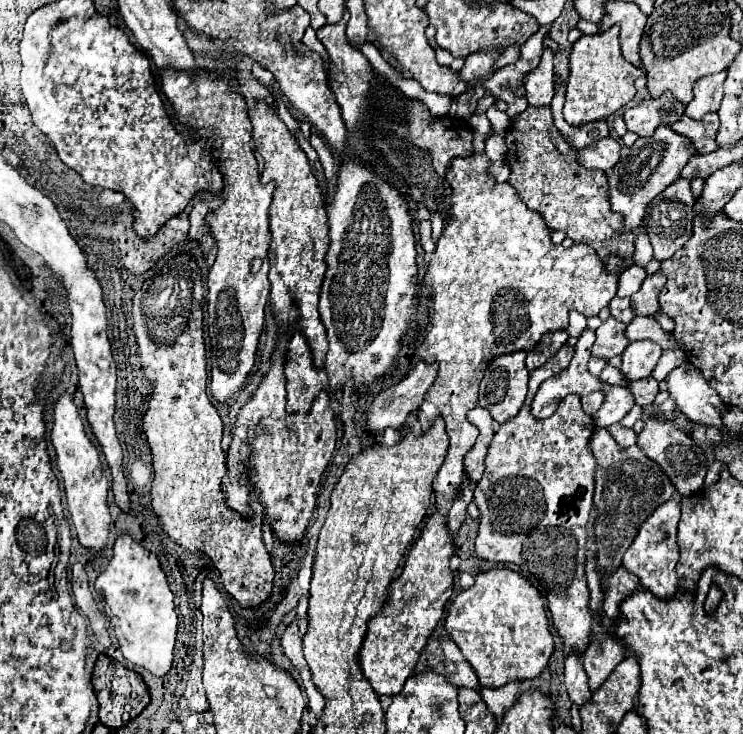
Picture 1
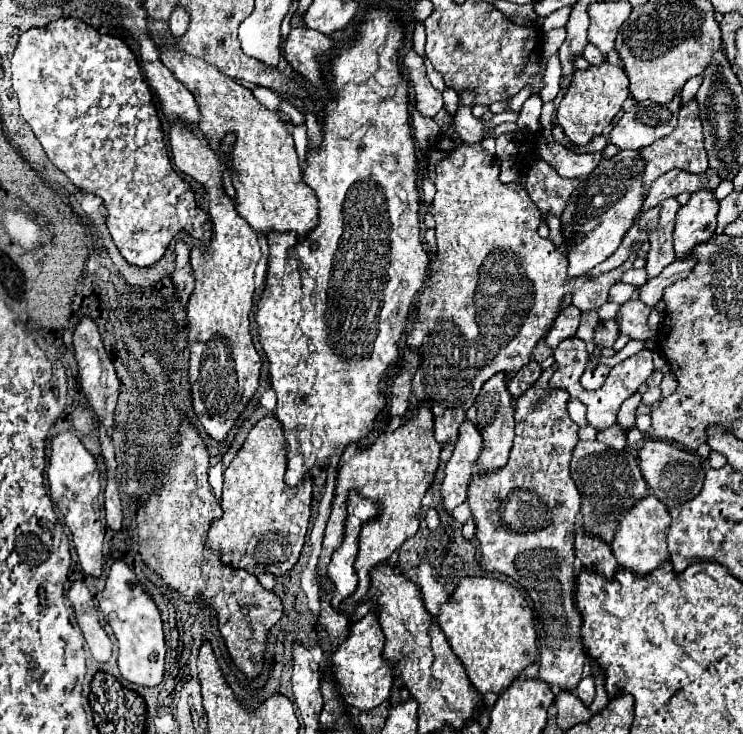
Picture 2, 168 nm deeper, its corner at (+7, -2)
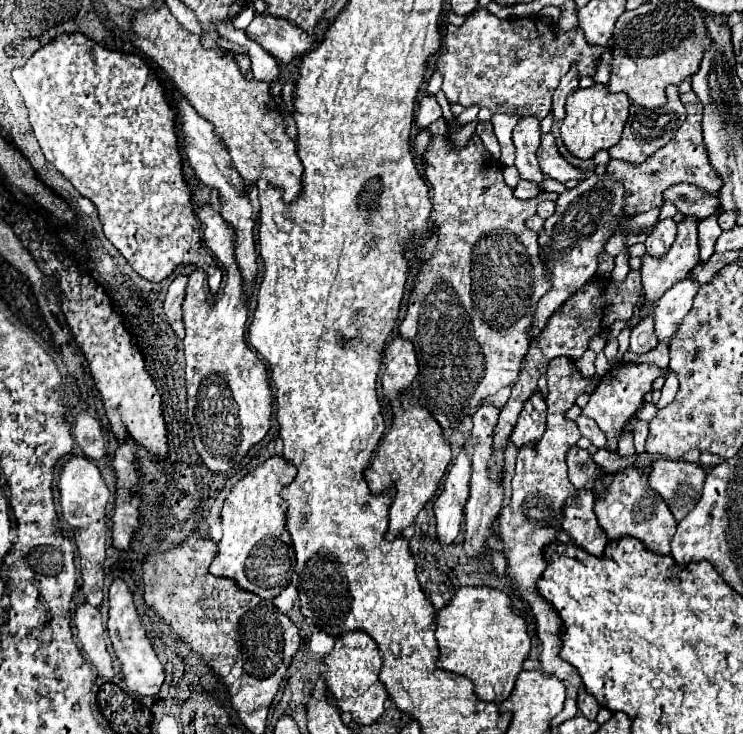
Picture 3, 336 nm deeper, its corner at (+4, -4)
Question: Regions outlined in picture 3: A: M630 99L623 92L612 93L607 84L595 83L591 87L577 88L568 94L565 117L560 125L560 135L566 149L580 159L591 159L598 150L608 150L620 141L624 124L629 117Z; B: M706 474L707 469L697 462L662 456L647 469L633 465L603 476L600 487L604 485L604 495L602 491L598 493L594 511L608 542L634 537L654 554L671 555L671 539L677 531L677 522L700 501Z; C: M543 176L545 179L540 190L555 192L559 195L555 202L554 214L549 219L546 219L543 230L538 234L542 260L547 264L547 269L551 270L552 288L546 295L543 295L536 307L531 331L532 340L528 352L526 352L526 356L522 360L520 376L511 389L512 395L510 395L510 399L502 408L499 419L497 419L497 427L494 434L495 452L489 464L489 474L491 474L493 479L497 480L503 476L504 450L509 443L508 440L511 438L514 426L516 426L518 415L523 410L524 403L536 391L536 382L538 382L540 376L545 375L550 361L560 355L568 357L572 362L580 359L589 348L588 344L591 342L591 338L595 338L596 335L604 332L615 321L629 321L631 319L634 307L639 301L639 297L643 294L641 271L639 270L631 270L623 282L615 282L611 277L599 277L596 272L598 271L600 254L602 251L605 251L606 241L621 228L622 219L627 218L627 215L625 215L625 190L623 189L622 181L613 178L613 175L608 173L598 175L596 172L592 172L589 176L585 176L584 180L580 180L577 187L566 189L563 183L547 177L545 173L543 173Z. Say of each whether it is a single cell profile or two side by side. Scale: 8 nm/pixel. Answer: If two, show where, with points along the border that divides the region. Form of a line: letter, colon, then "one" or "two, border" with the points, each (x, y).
A: one
B: two, border (647, 468), (648, 484), (659, 494), (677, 521)
C: two, border (596, 276), (574, 292), (547, 319), (544, 326), (532, 339)

